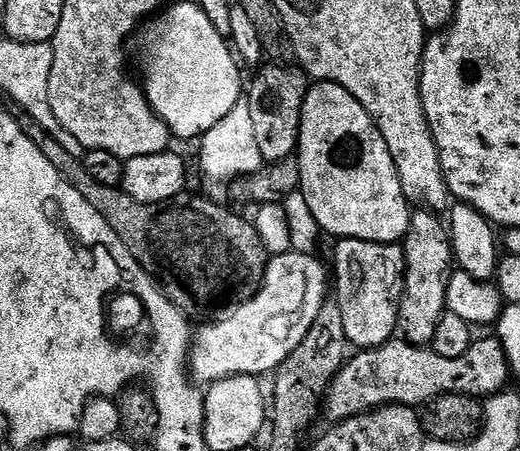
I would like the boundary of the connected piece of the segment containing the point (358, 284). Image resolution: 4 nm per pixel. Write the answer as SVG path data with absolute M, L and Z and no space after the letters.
M346 237L333 249L331 277L337 280L335 300L343 317L346 342L354 350L378 349L394 340L401 292L405 286L405 250L400 244L379 243Z

